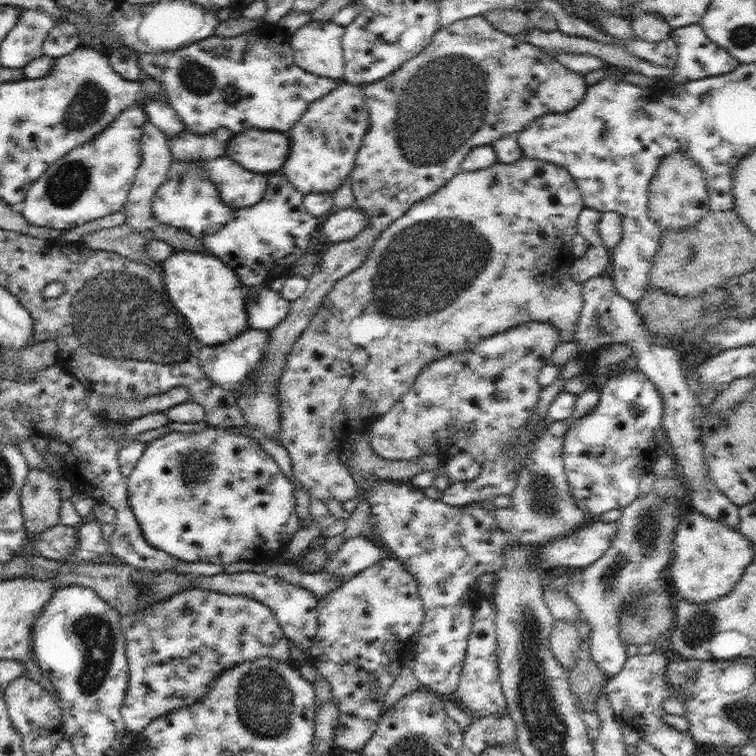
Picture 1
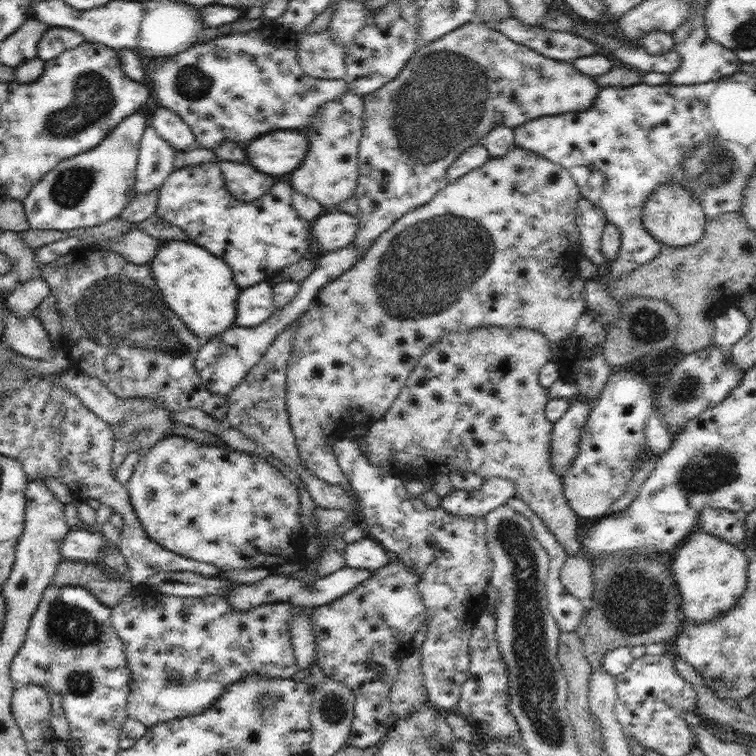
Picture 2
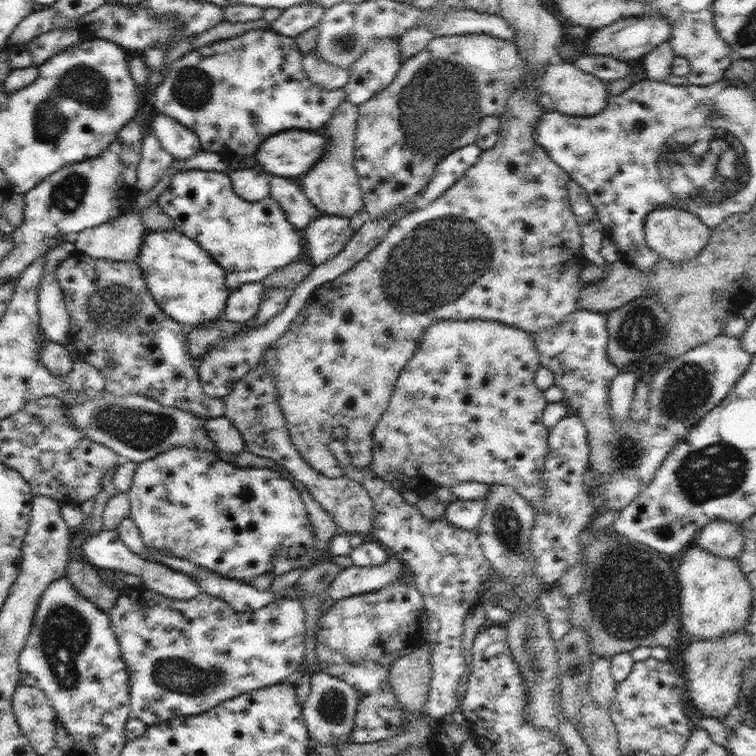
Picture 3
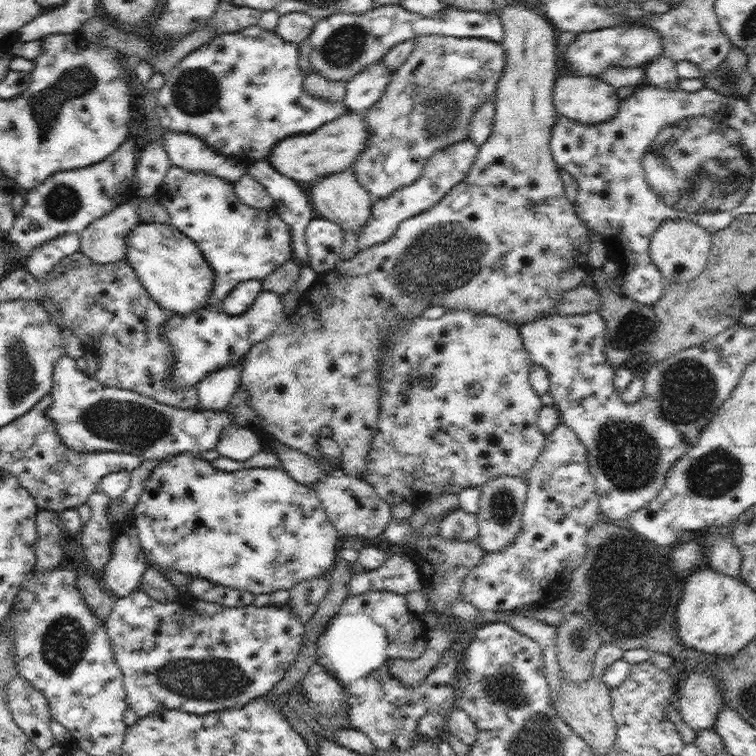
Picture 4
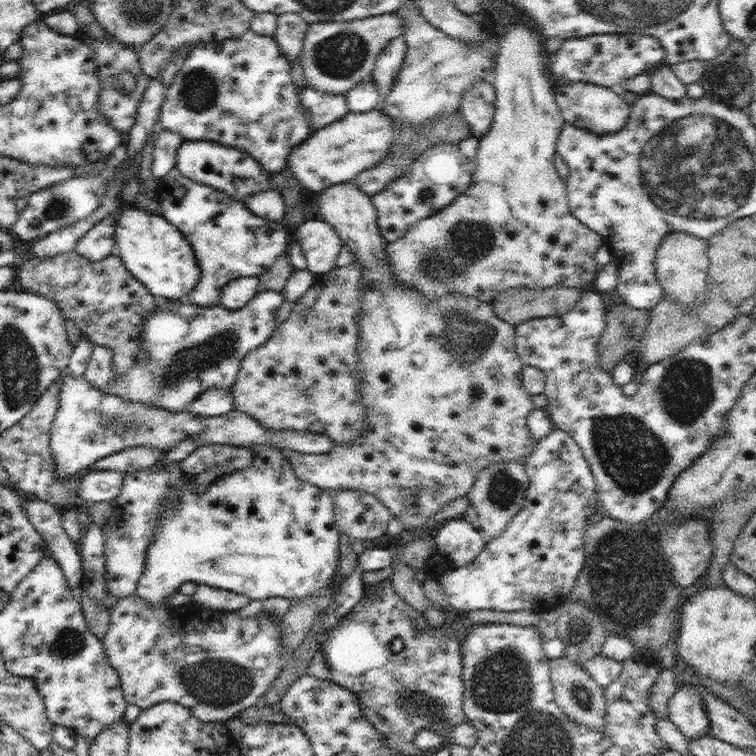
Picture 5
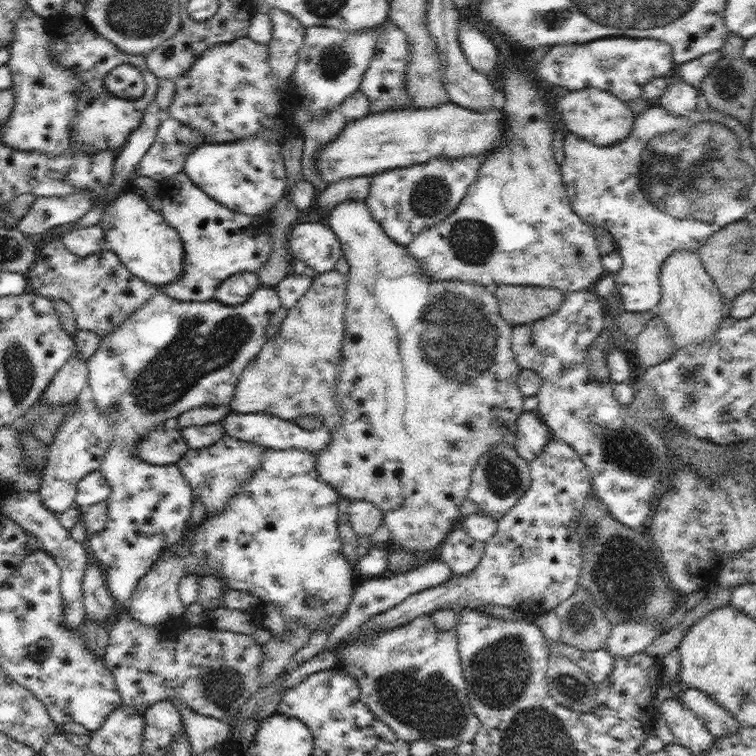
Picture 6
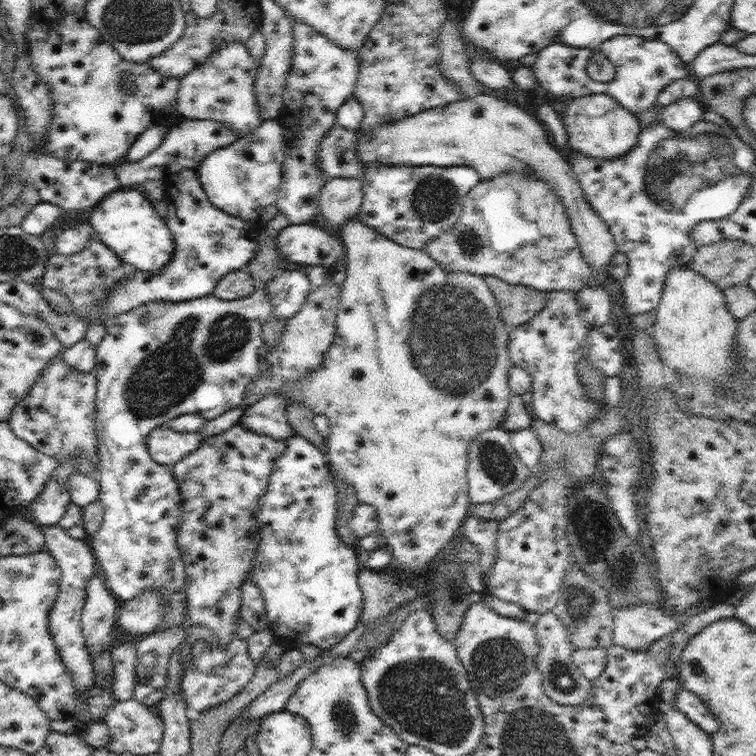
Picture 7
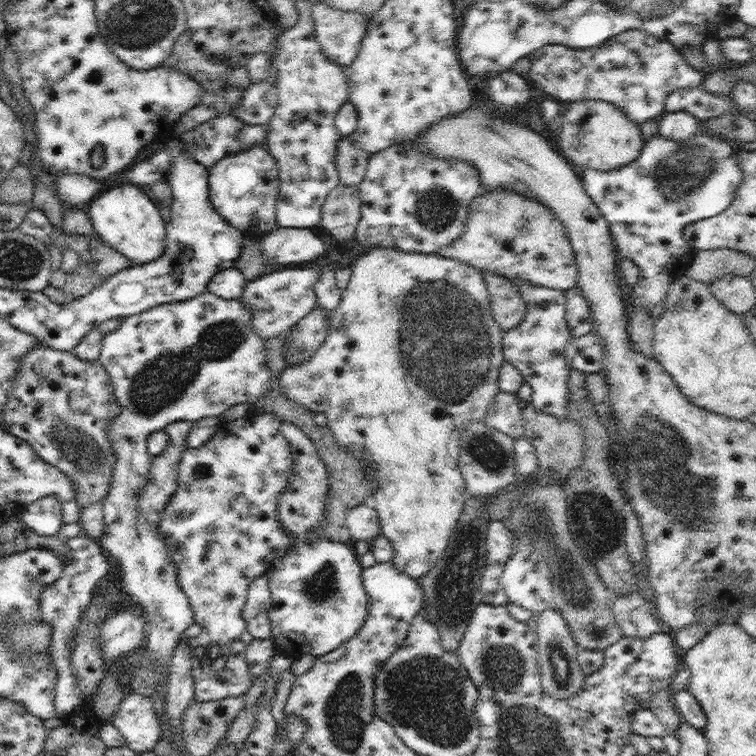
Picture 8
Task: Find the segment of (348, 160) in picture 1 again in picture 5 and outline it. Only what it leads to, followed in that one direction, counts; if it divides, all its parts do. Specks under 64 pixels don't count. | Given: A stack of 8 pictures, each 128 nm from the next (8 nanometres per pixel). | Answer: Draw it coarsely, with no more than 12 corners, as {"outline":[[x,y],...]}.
{"outline":[[319,192],[364,267],[369,422],[296,478],[378,498],[418,535],[492,462],[524,462],[515,325],[427,302],[371,196]]}

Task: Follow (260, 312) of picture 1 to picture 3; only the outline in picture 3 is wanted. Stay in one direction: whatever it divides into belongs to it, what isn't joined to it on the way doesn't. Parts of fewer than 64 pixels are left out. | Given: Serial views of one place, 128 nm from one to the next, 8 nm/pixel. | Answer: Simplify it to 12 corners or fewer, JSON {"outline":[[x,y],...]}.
{"outline":[[248,282],[230,291],[223,318],[256,318],[265,286]]}

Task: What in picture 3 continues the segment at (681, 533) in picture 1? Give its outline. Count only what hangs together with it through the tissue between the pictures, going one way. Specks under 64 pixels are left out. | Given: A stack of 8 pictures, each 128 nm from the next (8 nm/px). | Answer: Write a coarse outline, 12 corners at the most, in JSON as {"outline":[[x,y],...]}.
{"outline":[[696,540],[678,564],[681,628],[717,640],[748,625],[739,559]]}

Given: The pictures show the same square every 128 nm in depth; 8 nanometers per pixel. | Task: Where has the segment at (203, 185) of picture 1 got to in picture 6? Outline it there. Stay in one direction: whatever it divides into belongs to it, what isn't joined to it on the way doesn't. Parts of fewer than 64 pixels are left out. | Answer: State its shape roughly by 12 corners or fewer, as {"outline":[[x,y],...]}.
{"outline":[[184,171],[160,181],[184,274],[160,286],[214,300],[272,254],[270,217],[233,211]]}

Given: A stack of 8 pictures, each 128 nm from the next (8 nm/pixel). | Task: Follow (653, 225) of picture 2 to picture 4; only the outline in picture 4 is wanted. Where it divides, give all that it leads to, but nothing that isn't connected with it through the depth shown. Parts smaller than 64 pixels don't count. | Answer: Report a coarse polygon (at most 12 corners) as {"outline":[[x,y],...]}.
{"outline":[[668,218],[650,237],[650,258],[667,284],[706,268],[710,231]]}

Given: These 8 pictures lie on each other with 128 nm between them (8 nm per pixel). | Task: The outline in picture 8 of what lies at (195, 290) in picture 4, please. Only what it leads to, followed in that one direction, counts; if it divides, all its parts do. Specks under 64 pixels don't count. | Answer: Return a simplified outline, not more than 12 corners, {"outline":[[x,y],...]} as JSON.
{"outline":[[130,182],[86,209],[99,238],[134,265],[162,256],[158,204]]}

